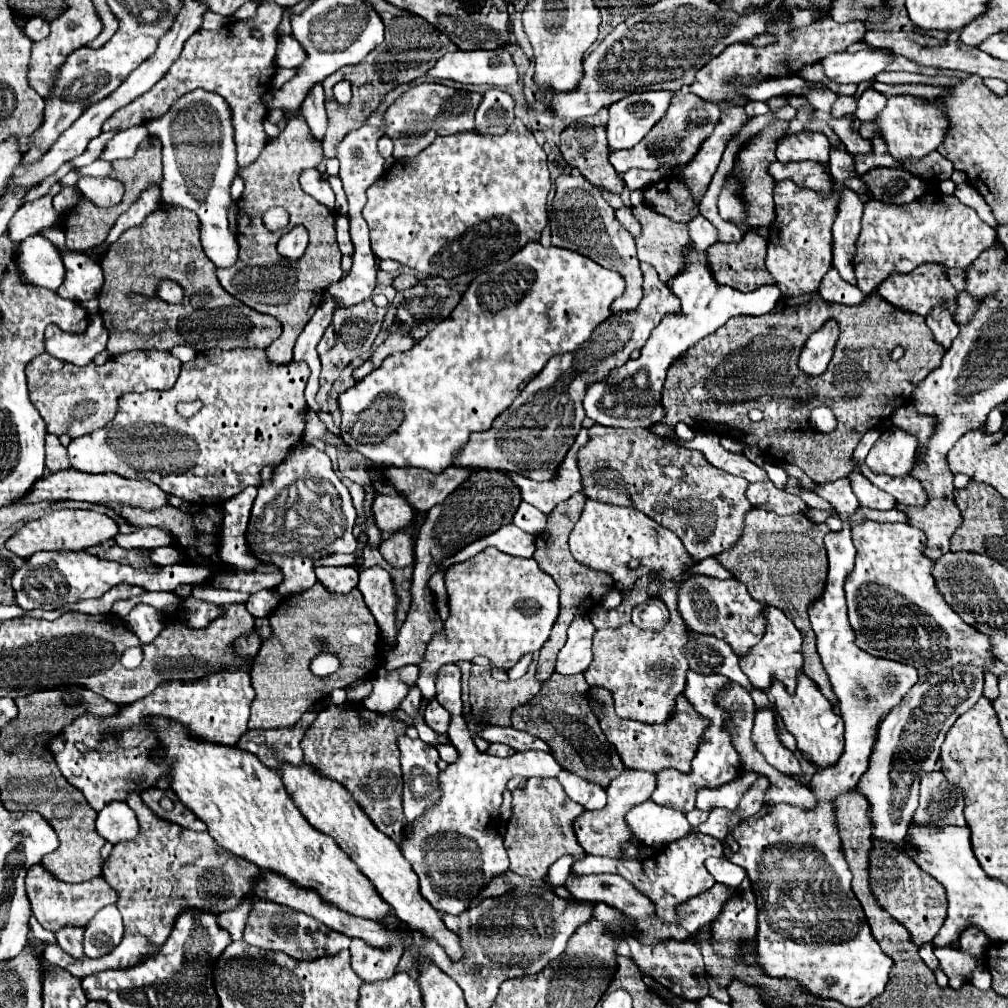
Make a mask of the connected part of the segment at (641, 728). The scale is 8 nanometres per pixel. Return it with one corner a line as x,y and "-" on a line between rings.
685,695
677,697
677,711
663,725
649,725
649,723
641,723
641,721
621,719
613,713
613,709
609,705
605,707
605,717
601,717
599,723
601,723
601,729
607,735
607,739
617,747
617,753
621,755
625,767
651,771
651,773
657,773
667,767
673,767
681,773
689,773
691,759
695,757
699,741
703,737
701,733
705,733
705,729
709,727
709,721
693,709
693,705
689,703
689,699

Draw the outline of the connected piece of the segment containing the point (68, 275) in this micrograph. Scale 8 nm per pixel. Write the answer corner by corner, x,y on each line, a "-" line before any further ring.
69,251
63,255
63,265
65,265
65,281
57,289
61,297
81,303
99,295
103,287
103,271
97,263
89,261
89,257
81,253

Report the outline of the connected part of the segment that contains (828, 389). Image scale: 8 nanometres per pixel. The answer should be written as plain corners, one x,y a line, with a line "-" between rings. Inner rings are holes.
807,293
801,297
781,297
773,313
765,317
733,317
729,319
717,333
701,339
693,345
691,351
683,353
667,373
665,389
663,389
663,405
667,409
665,425
675,427
677,423
689,425
693,431
705,431
713,435
733,435
747,445
757,445
761,453
793,463
801,467
813,481
817,483
831,483
847,473
853,471
853,451
861,437
881,421
881,417
889,417
893,409
903,403
903,397
911,397
917,383
921,383
933,369
941,365
941,357
945,349
935,341
931,329
925,325
925,317
909,311
901,311
889,305
877,293
871,293
861,301
863,305
829,305
821,301
819,293
-
827,319
837,319
841,325
841,337
835,347
835,355
831,365
821,375
807,375
799,369
797,361
801,355
803,345
807,343
809,335
819,331
-
907,341
905,355
897,361
891,359
891,351
-
811,391
819,391
819,399
803,401
803,397
-
821,403
831,403
837,419
837,427
831,433
819,433
809,429
809,413
813,407
-
757,407
765,413
765,421
753,423
749,421
747,413

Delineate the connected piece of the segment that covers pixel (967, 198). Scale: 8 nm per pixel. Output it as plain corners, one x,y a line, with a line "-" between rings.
961,183
961,185
957,185
957,187
955,187
955,197
960,201
963,201
965,205
973,207
973,209
977,211
977,215
979,215
985,223
989,223
991,227
995,227
995,225
997,225
997,221
995,221
995,217
993,217
991,209
987,207
987,203
983,201
983,197
977,193
977,189
975,189
975,187
971,187
971,185
967,185
967,183

